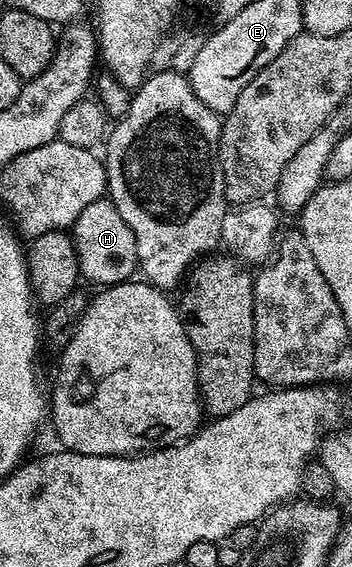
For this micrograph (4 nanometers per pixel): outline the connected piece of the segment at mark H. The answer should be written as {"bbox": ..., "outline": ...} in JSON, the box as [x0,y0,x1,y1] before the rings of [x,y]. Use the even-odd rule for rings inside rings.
{"bbox":[71,197,138,285],"outline":[[[108,197],[99,201],[91,201],[83,213],[79,213],[71,228],[73,244],[79,257],[82,276],[97,285],[124,283],[130,278],[132,271],[138,270],[137,250],[135,249],[135,233],[123,217],[119,217],[119,209]]]}

